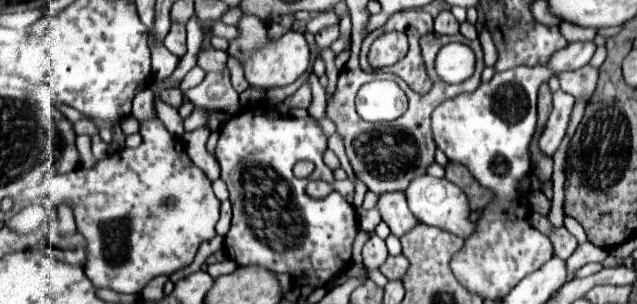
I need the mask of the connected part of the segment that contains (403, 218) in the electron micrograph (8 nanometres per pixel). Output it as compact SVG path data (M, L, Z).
M389 191L381 193L377 201L377 209L381 213L381 219L389 225L391 233L401 237L407 231L411 231L417 225L415 215L407 207L407 199L403 191Z

